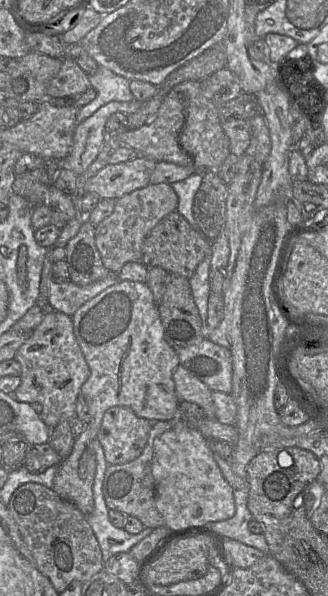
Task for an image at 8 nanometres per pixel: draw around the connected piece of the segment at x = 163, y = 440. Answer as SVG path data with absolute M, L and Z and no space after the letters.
M174 418L173 428L154 442L152 476L155 505L169 531L230 519L236 513L233 489L223 477L208 440L194 427Z

